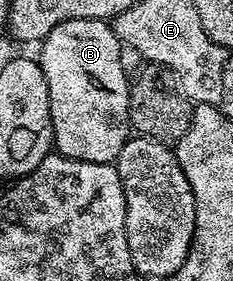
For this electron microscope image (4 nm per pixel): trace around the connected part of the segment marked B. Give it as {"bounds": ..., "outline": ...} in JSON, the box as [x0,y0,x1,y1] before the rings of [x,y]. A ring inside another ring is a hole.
{"bounds":[40,18,131,164],"outline":[[[101,18],[92,20],[64,20],[40,43],[40,65],[44,80],[48,80],[48,100],[54,129],[53,149],[65,158],[104,164],[113,163],[131,137],[129,96],[131,79],[126,79],[126,66],[122,63],[124,46],[114,34],[113,25]]]}

